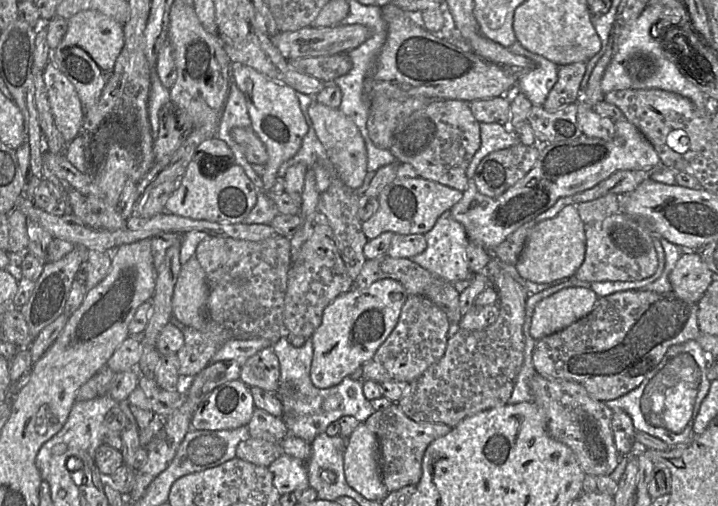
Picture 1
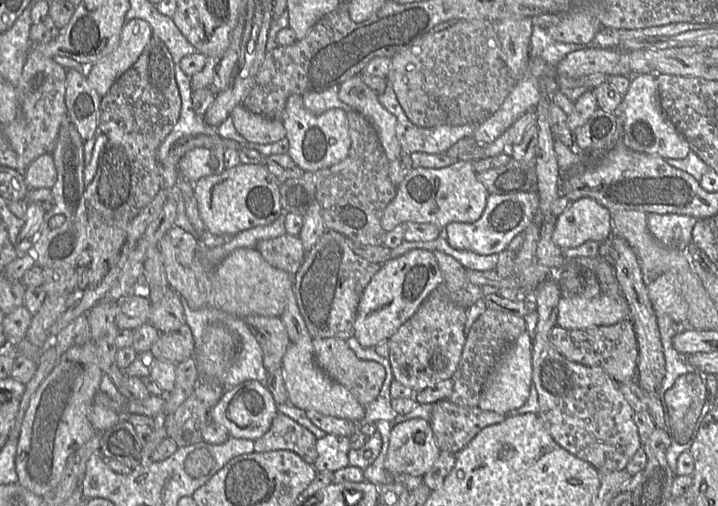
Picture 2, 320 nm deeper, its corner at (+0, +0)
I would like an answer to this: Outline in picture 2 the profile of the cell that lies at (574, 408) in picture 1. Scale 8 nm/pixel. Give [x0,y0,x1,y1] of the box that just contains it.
[532,276,642,471]

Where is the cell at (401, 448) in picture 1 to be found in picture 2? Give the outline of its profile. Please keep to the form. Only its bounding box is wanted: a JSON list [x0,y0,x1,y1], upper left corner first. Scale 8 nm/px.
[429,399,508,453]

